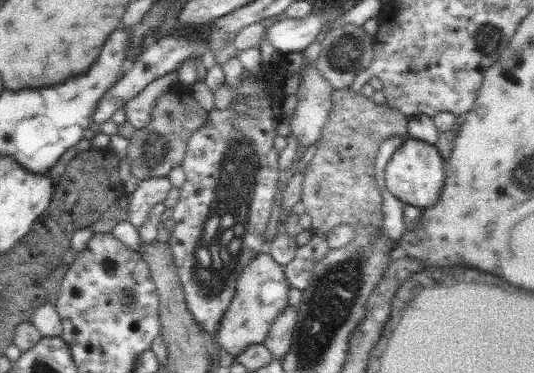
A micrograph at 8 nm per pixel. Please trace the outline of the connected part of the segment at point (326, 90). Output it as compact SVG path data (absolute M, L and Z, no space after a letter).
M315 64L305 65L298 88L297 105L290 116L291 134L303 147L311 147L321 137L333 108L333 87Z

